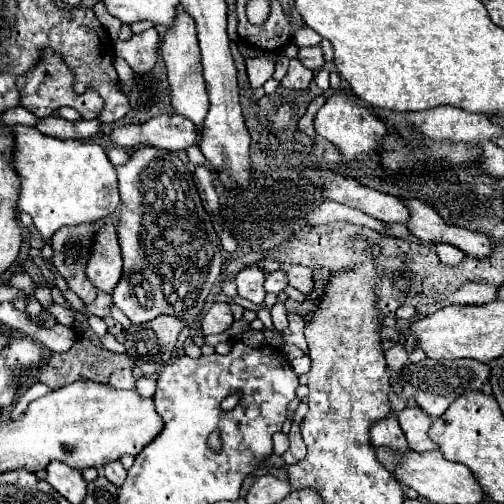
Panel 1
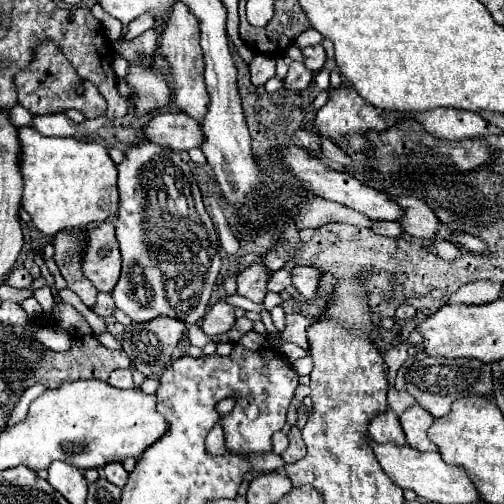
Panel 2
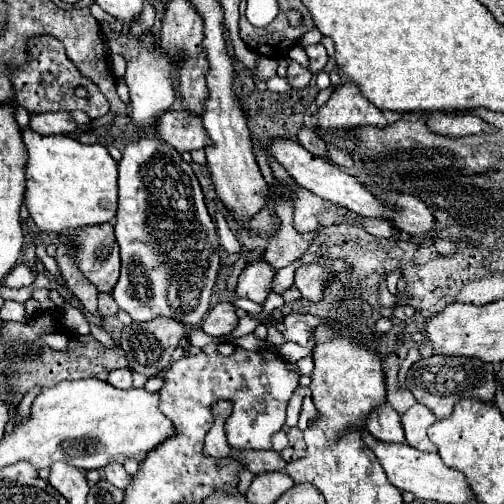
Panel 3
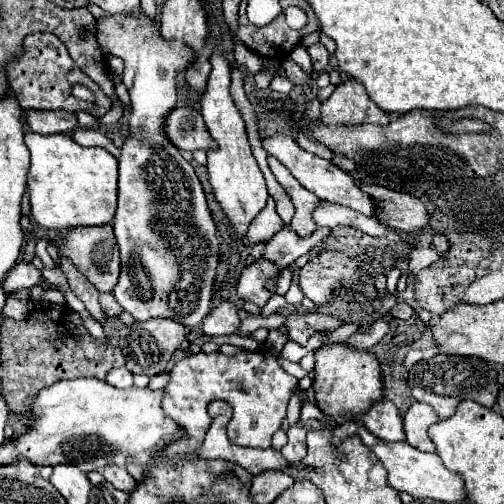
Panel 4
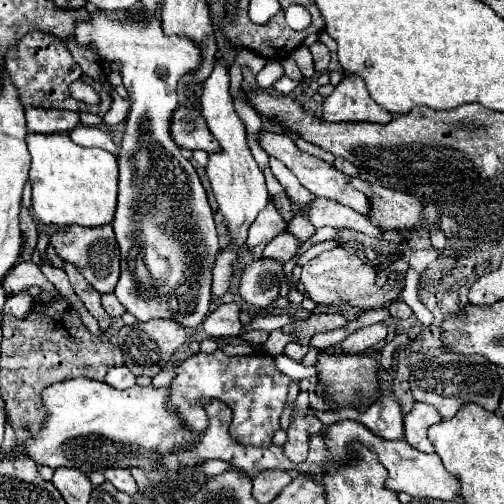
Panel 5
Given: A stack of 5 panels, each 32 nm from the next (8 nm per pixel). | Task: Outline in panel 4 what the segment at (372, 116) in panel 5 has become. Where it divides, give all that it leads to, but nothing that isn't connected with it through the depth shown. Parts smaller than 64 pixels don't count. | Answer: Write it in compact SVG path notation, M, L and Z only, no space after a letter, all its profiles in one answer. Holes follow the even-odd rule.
M348 80L332 92L332 96L320 108L322 126L350 126L350 124L378 124L386 126L390 120L364 92L362 84Z

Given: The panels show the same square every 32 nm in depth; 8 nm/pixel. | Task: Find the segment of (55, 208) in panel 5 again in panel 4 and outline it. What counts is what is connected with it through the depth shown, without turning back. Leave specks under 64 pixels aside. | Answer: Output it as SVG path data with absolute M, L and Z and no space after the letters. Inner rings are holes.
M26 132L24 142L30 150L30 170L28 170L28 190L30 190L30 214L34 222L44 230L70 230L76 226L102 226L112 222L116 212L118 194L118 160L100 146L80 146L70 134L50 134L42 136L36 132Z

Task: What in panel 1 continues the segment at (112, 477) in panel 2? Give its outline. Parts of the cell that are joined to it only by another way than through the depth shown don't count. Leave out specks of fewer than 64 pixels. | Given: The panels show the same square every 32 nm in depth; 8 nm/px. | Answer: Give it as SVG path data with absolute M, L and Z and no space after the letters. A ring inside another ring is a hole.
M114 460L112 464L106 464L102 472L104 472L104 476L106 476L112 484L116 484L116 486L120 486L120 484L126 480L126 470L124 470L124 466L120 464L120 460Z

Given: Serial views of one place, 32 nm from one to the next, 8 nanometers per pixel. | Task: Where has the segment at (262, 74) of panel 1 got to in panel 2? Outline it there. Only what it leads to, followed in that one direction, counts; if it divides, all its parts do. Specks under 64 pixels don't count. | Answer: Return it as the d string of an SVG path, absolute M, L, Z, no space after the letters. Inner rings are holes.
M256 54L254 60L248 64L248 68L250 68L250 80L258 88L258 86L266 84L266 80L270 80L274 76L276 60L266 56L266 54Z

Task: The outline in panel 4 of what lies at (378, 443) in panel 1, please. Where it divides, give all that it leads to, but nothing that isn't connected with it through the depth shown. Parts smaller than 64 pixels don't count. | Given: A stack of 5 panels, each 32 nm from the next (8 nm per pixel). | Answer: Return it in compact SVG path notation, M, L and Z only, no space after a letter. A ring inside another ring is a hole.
M388 400L374 404L364 416L360 416L360 420L376 438L384 442L402 442L404 440L402 416L396 410L396 406Z

